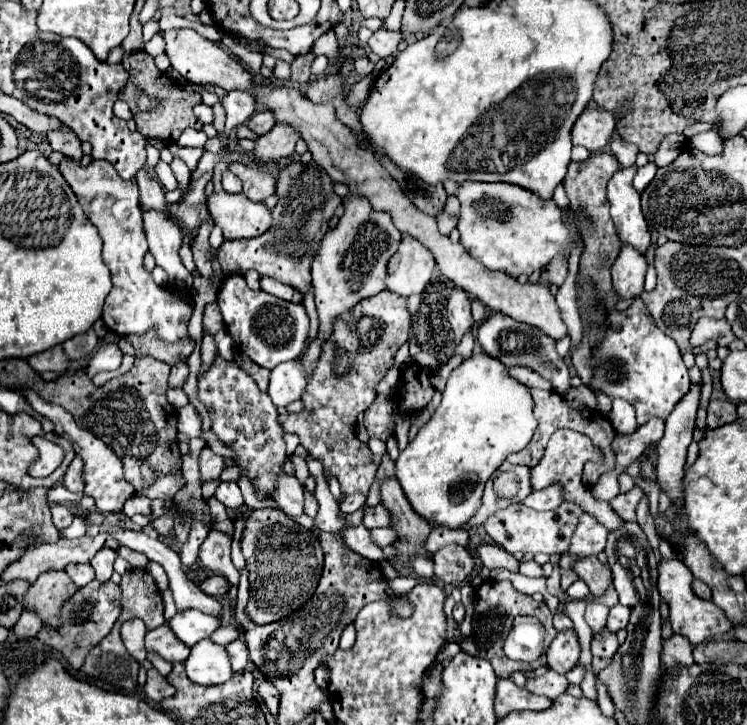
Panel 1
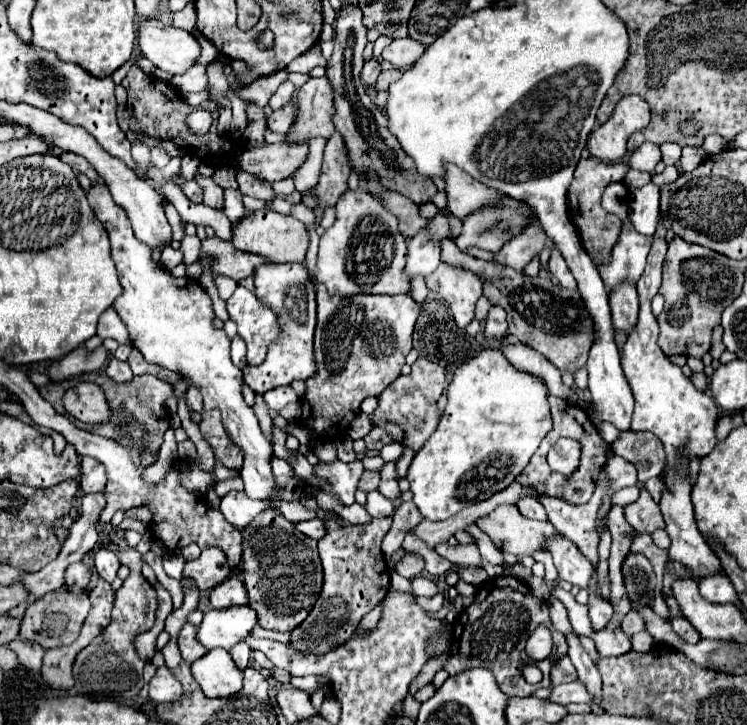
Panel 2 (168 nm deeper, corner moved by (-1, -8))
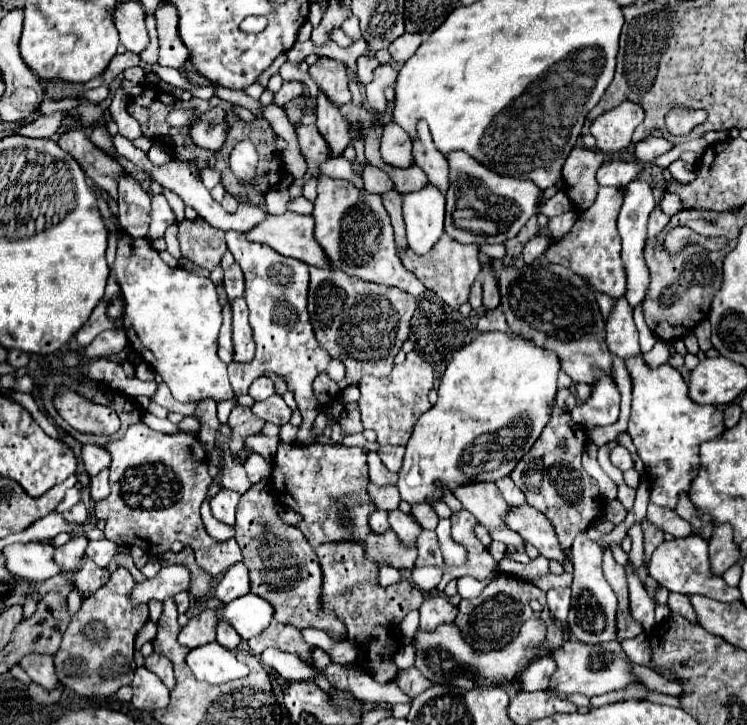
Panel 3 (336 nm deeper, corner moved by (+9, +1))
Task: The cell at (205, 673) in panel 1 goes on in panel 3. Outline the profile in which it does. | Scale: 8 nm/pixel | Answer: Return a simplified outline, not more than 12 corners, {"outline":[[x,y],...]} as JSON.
{"outline":[[216,641],[192,649],[186,663],[198,681],[222,685],[248,675]]}

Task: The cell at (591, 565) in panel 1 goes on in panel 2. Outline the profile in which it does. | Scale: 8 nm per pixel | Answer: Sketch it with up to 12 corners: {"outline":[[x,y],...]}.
{"outline":[[564,536],[546,548],[560,580],[588,588],[594,564]]}

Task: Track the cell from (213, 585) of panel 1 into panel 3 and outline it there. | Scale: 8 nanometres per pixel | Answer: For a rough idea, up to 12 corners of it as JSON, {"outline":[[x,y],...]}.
{"outline":[[232,565],[214,589],[222,603],[250,591],[248,567]]}

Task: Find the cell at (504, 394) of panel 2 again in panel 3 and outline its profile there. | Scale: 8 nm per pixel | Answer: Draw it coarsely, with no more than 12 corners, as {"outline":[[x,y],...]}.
{"outline":[[516,333],[454,353],[402,501],[498,481],[552,415],[560,359]]}

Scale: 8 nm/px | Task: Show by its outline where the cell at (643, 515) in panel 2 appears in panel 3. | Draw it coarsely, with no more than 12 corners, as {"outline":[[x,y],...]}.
{"outline":[[648,505],[646,517],[664,533],[688,537],[694,527],[674,509]]}

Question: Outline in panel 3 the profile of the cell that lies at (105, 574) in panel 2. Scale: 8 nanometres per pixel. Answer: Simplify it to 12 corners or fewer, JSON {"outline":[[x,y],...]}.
{"outline":[[106,537],[88,543],[86,555],[106,567],[116,555],[116,543]]}

